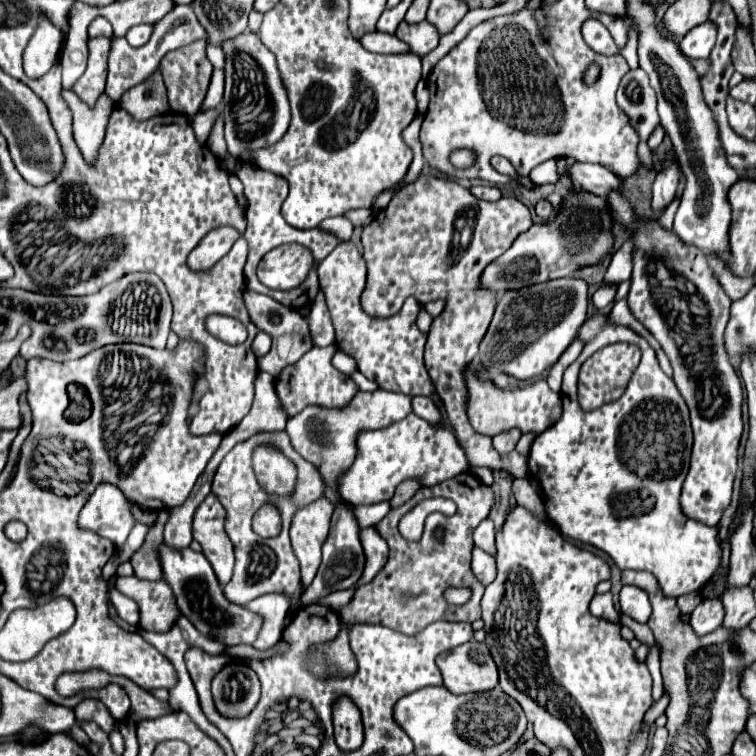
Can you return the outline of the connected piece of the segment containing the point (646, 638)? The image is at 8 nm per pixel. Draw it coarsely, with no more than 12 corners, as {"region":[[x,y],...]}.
{"region":[[622,614],[620,620],[632,632],[636,638],[648,646],[654,644],[652,630],[646,624],[640,624],[632,620],[630,616]]}

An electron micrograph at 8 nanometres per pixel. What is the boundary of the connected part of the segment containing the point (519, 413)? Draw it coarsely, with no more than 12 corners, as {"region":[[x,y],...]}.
{"region":[[468,364],[466,416],[478,434],[542,434],[562,414],[546,380],[500,390]]}

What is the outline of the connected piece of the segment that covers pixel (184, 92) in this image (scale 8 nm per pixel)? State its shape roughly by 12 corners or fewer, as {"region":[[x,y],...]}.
{"region":[[206,42],[168,52],[160,72],[170,108],[194,116],[212,64]]}

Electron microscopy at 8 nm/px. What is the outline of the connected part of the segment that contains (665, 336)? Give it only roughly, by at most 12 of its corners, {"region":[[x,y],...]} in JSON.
{"region":[[636,234],[628,304],[690,410],[684,514],[716,526],[744,432],[732,300],[702,250]]}

